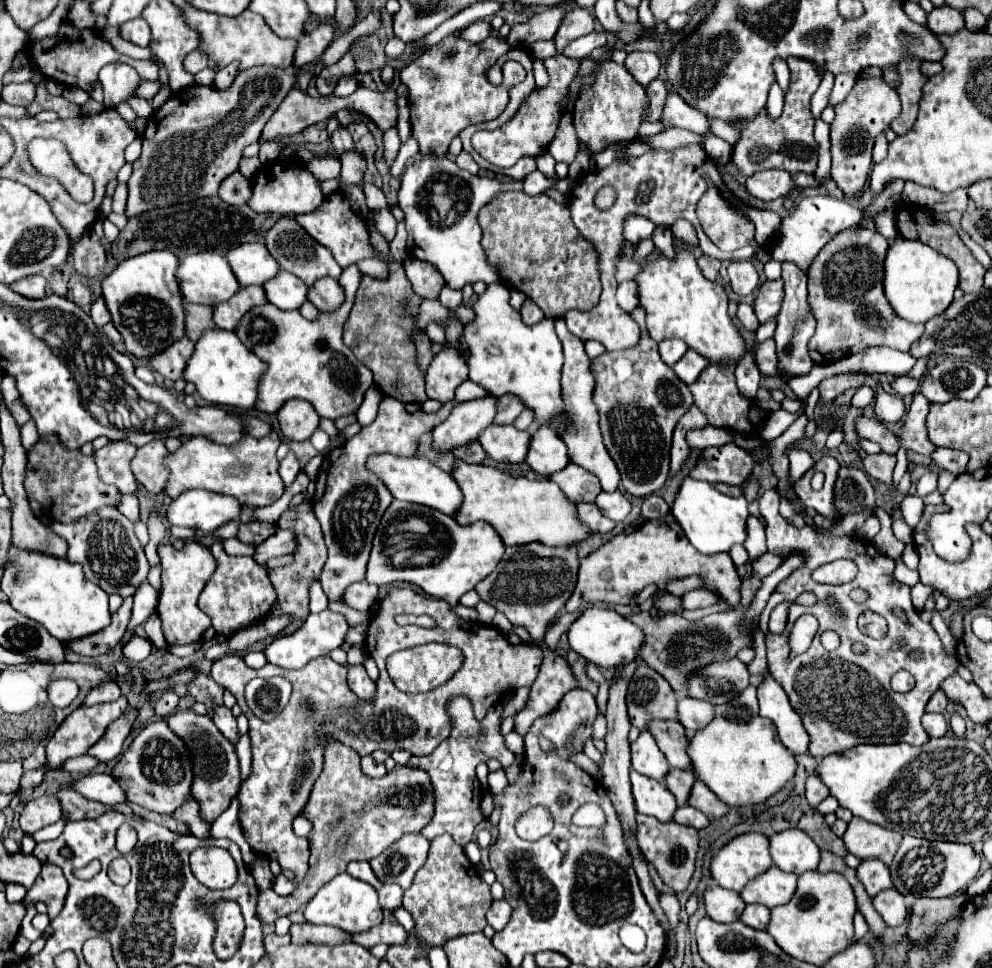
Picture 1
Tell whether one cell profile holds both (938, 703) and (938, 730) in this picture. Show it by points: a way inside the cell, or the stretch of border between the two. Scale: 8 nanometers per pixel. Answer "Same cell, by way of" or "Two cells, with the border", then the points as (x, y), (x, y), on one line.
Two cells, with the border (926, 711), (930, 713), (944, 714)

